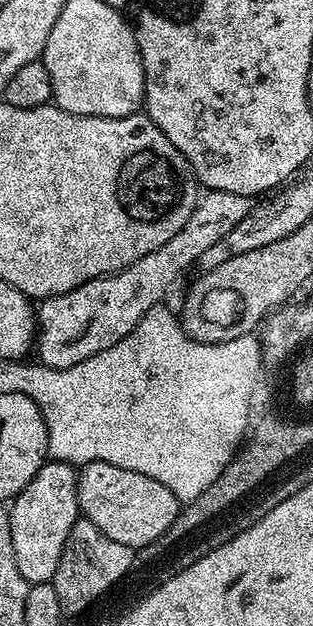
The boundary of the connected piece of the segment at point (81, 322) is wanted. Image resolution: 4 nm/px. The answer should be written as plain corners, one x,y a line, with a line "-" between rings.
206,191
198,199
195,210
191,210
191,218
187,218
187,222
179,230
179,234
175,234
175,238
163,242
163,246
159,246
159,250
151,250
151,254
143,254
143,258
139,258
139,262
131,262
131,266
120,268
117,272
110,272
107,276
88,280
86,284
67,294
49,296
46,300
40,301
35,308
37,314
36,359
48,368
70,368
99,354
99,350
107,350
107,346
115,346
115,342
119,342
124,336
131,334
131,330
135,330
139,318
143,318
143,314
147,314
147,310
151,310
151,306
160,304
166,299
165,291
192,264
196,265
200,261
203,250
207,250
207,246
219,242
219,238
223,238
223,234
231,234
231,230
235,230
235,226
239,226
239,222
243,222
243,218
247,218
253,205
254,201
247,196
230,192

